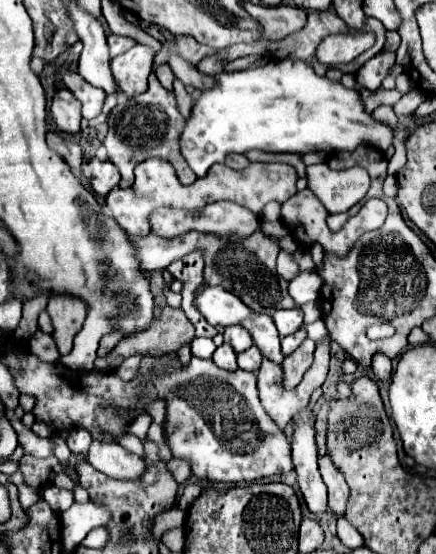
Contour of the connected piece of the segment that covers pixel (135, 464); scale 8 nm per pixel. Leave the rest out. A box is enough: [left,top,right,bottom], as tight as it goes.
[87,441,145,481]

